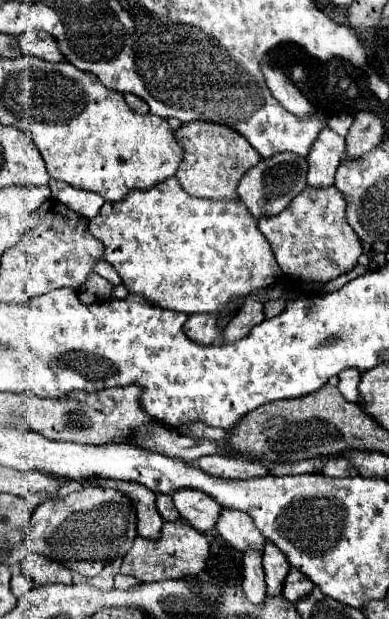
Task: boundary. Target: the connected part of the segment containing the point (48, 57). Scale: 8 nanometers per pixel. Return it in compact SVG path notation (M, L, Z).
M26 32L22 36L18 36L20 48L24 54L28 56L36 56L42 58L46 62L62 62L62 52L58 50L58 44L54 38L50 38L50 34L46 32Z

